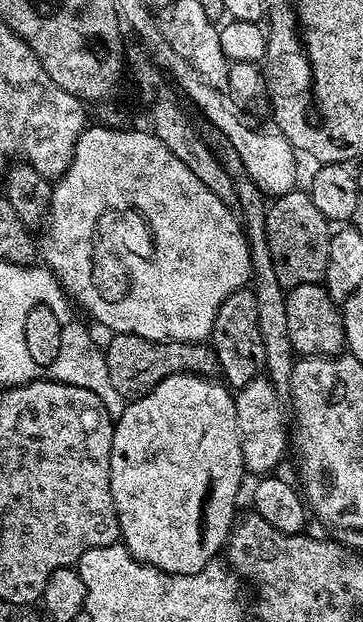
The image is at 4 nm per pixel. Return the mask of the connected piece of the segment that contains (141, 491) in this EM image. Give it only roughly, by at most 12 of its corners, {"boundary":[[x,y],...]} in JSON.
{"boundary":[[171,374],[116,417],[137,560],[218,559],[247,477],[234,393]]}

